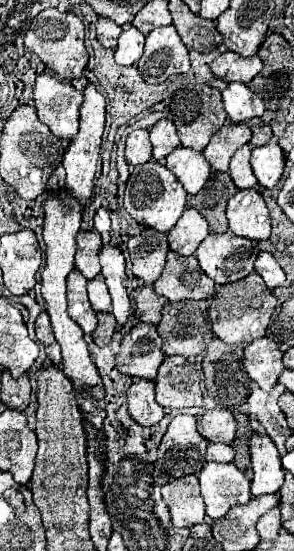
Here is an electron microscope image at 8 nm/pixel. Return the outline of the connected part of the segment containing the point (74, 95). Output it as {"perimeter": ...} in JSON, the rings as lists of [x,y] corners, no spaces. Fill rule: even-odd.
{"perimeter":[[[41,74],[35,80],[33,100],[39,120],[49,126],[57,138],[69,142],[77,134],[83,94],[77,92],[69,82]]]}

